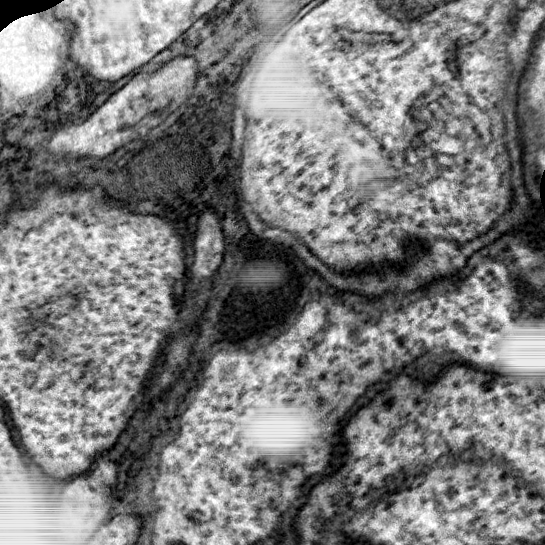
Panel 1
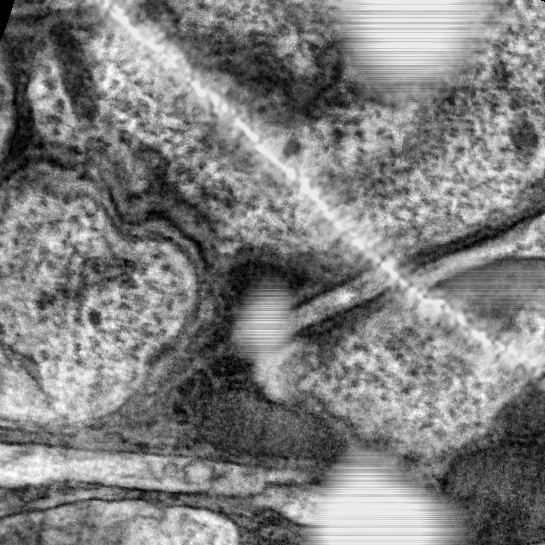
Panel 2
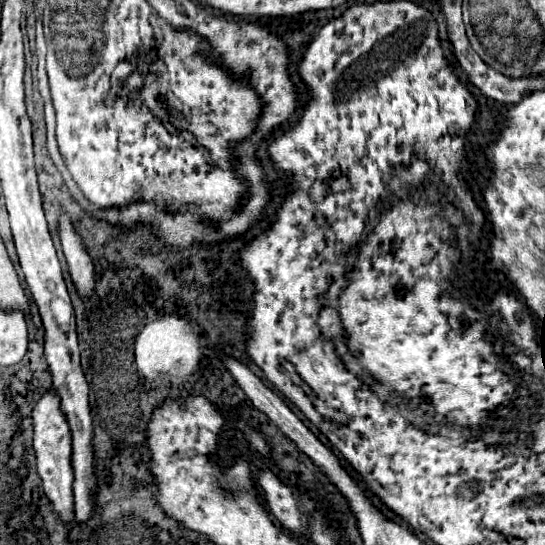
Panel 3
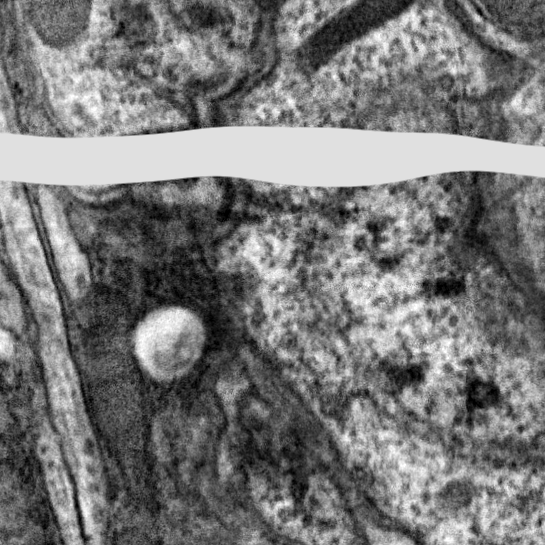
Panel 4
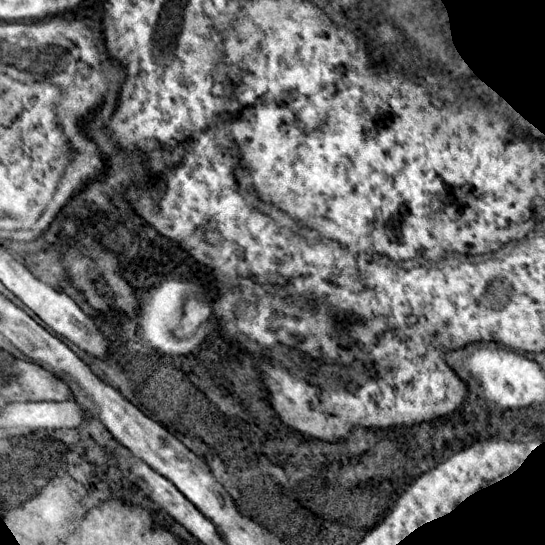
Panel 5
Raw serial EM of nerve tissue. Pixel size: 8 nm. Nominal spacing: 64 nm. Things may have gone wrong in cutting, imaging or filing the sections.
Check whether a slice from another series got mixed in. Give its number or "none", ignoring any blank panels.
none

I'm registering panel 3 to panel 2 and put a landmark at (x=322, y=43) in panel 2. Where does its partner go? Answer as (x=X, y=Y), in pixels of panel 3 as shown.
(x=515, y=289)

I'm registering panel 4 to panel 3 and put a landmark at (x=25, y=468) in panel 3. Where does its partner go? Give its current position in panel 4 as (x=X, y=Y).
(x=29, y=481)

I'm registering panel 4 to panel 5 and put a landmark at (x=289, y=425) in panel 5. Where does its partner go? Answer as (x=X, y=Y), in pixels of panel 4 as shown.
(x=201, y=494)

